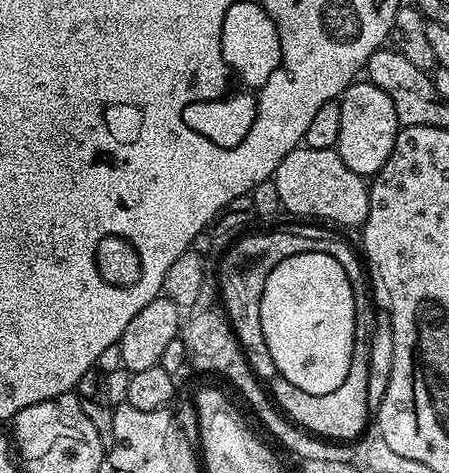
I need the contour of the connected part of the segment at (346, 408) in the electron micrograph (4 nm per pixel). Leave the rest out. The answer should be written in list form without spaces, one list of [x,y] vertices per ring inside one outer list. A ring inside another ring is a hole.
[[[354,320],[352,361],[348,375],[329,394],[312,395],[306,390],[285,385],[284,392],[276,400],[279,409],[303,431],[321,439],[335,442],[350,442],[357,439],[368,420],[368,392],[370,390],[370,356],[372,354],[372,334],[376,330],[376,320]]]

